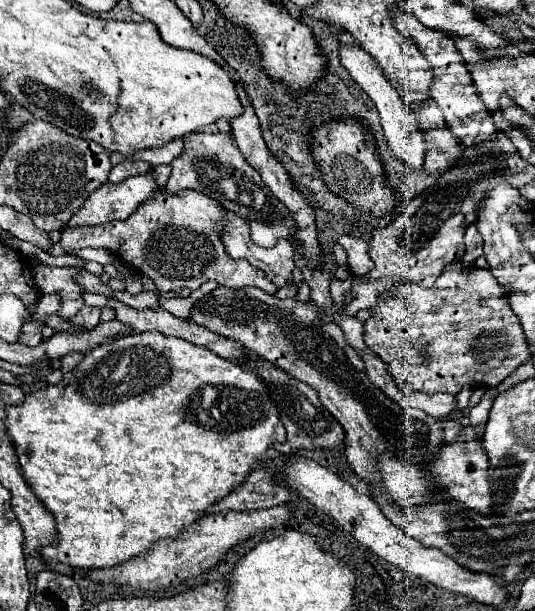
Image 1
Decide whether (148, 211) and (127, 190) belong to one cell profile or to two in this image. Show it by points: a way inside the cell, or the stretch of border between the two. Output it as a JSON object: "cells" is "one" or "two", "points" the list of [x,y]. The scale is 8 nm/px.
{"cells":"two","points":[[64,228],[93,227],[110,221],[127,220],[145,200],[153,196],[155,190],[160,188]]}

